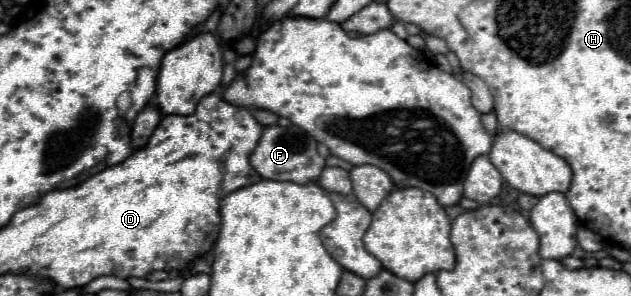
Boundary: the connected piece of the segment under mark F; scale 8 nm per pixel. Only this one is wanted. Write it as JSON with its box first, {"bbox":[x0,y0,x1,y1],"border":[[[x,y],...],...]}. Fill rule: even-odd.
{"bbox":[250,124,324,184],"border":[[[276,124],[262,130],[262,138],[250,156],[250,164],[262,178],[308,184],[320,176],[324,168],[324,158],[316,152],[316,140],[312,136],[308,136],[300,128],[282,128]]]}

